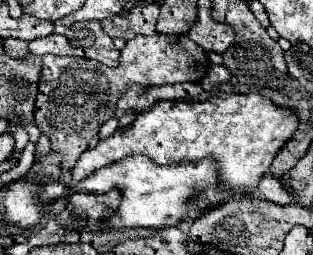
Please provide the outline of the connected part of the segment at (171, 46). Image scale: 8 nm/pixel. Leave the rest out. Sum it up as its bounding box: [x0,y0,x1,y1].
[35,33,209,173]

